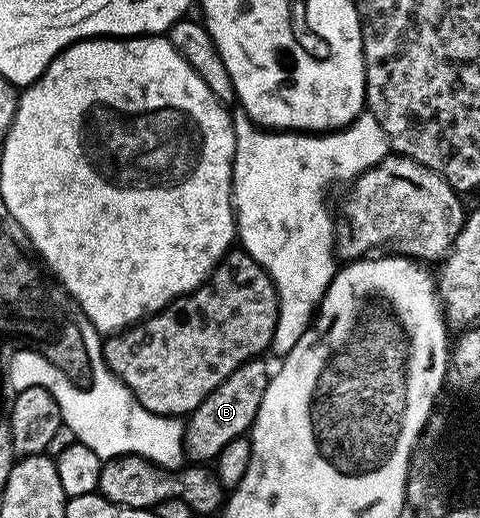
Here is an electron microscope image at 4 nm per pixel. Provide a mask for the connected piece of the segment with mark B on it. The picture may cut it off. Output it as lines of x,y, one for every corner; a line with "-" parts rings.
262,357
251,358
241,368
237,368
191,414
186,415
183,428
183,453
192,463
211,464
215,457
229,444
229,440
244,437
250,431
257,416
257,408
261,408
261,400
265,400
265,388
269,388
272,371
267,370

